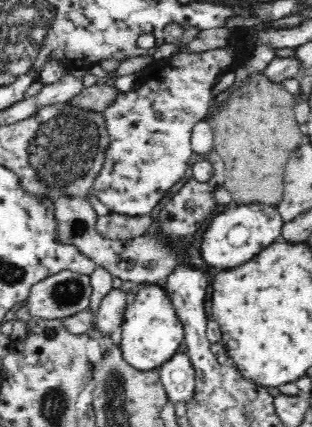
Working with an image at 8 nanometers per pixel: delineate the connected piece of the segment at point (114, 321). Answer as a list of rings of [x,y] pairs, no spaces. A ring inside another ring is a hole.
[[[110,290],[96,310],[97,332],[102,338],[109,338],[115,343],[121,341],[121,327],[126,310],[127,291]]]

